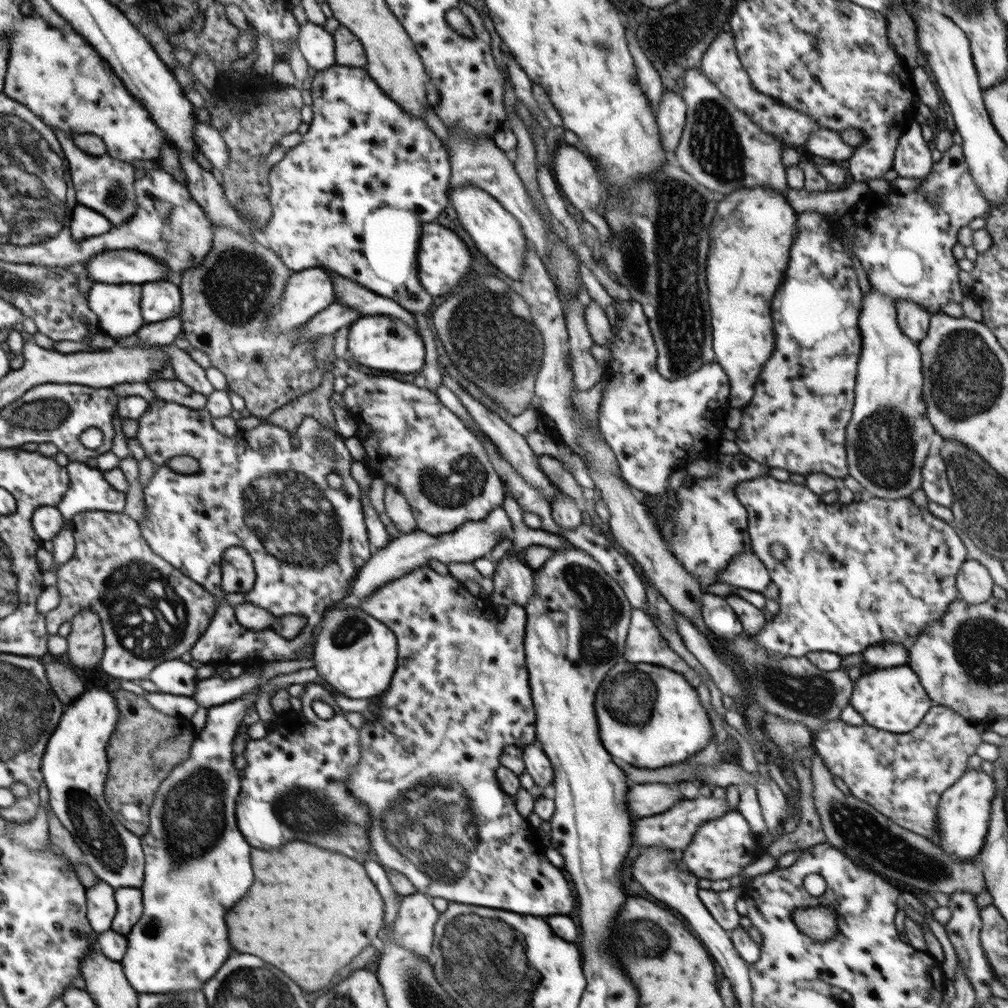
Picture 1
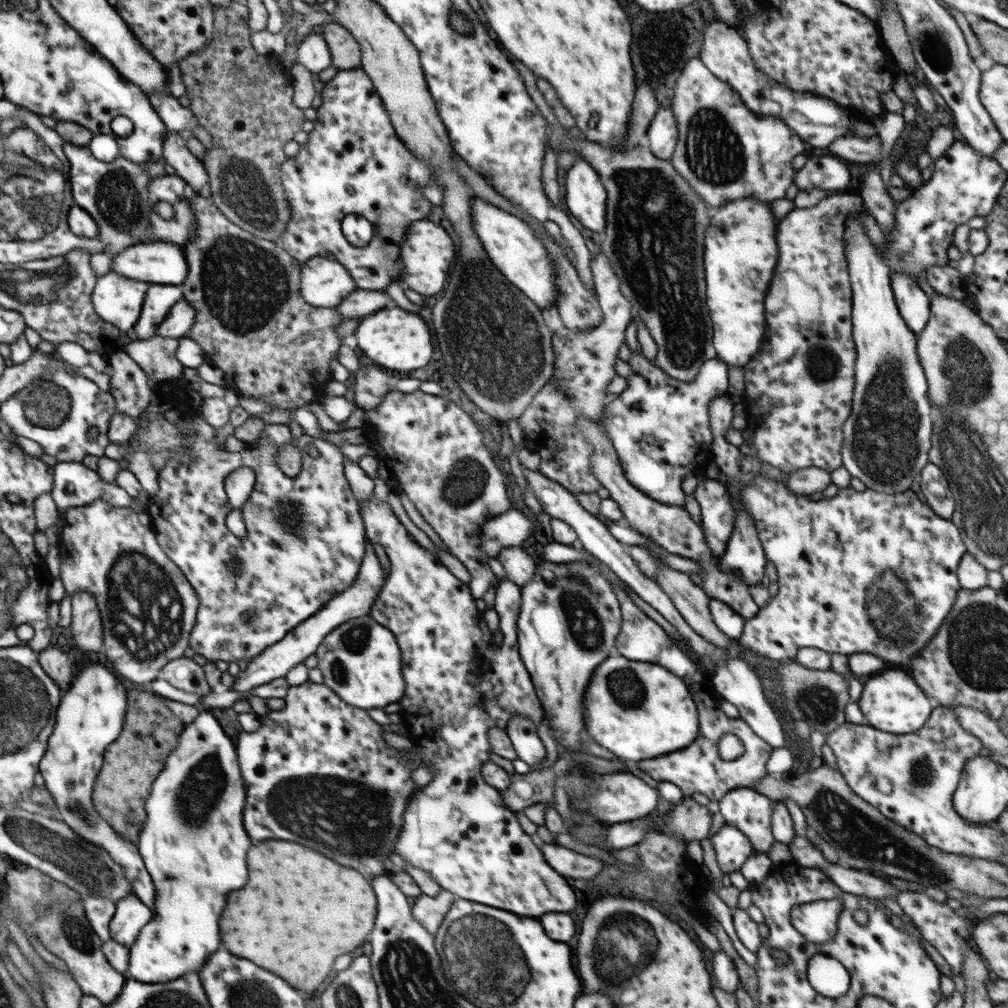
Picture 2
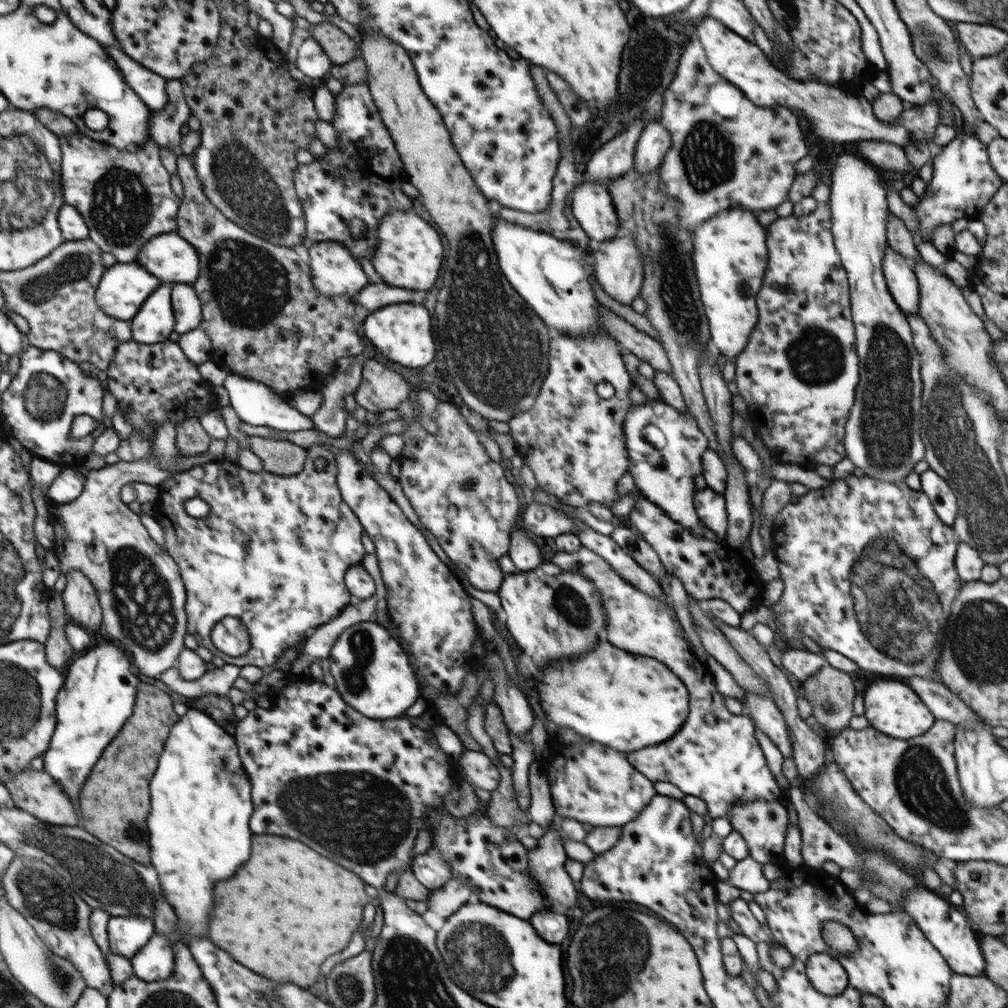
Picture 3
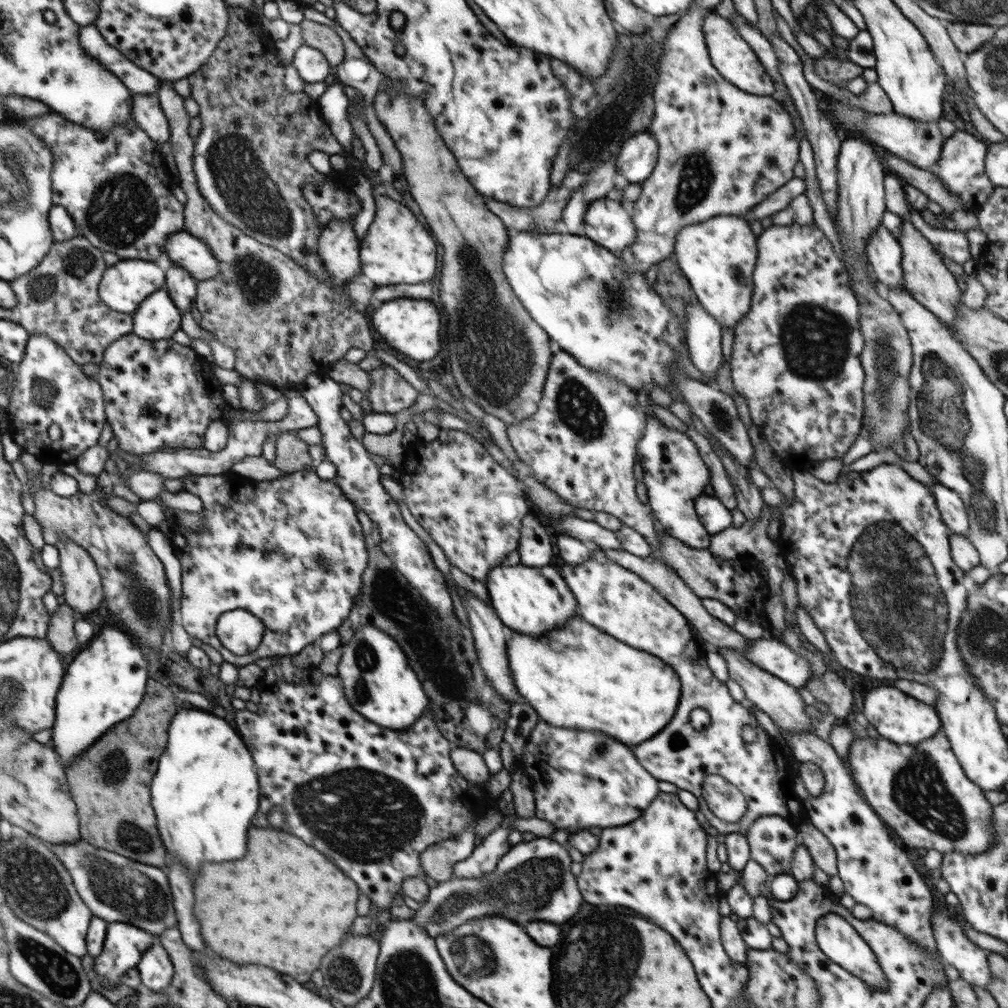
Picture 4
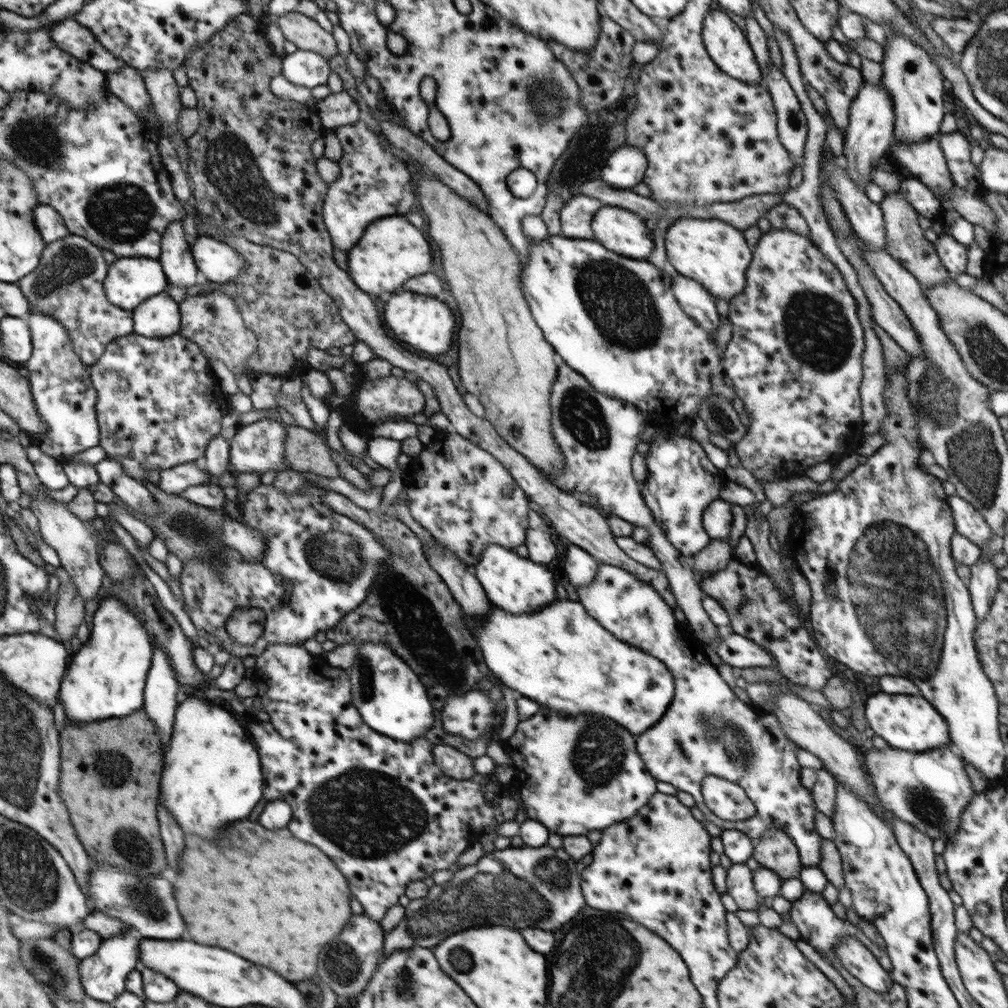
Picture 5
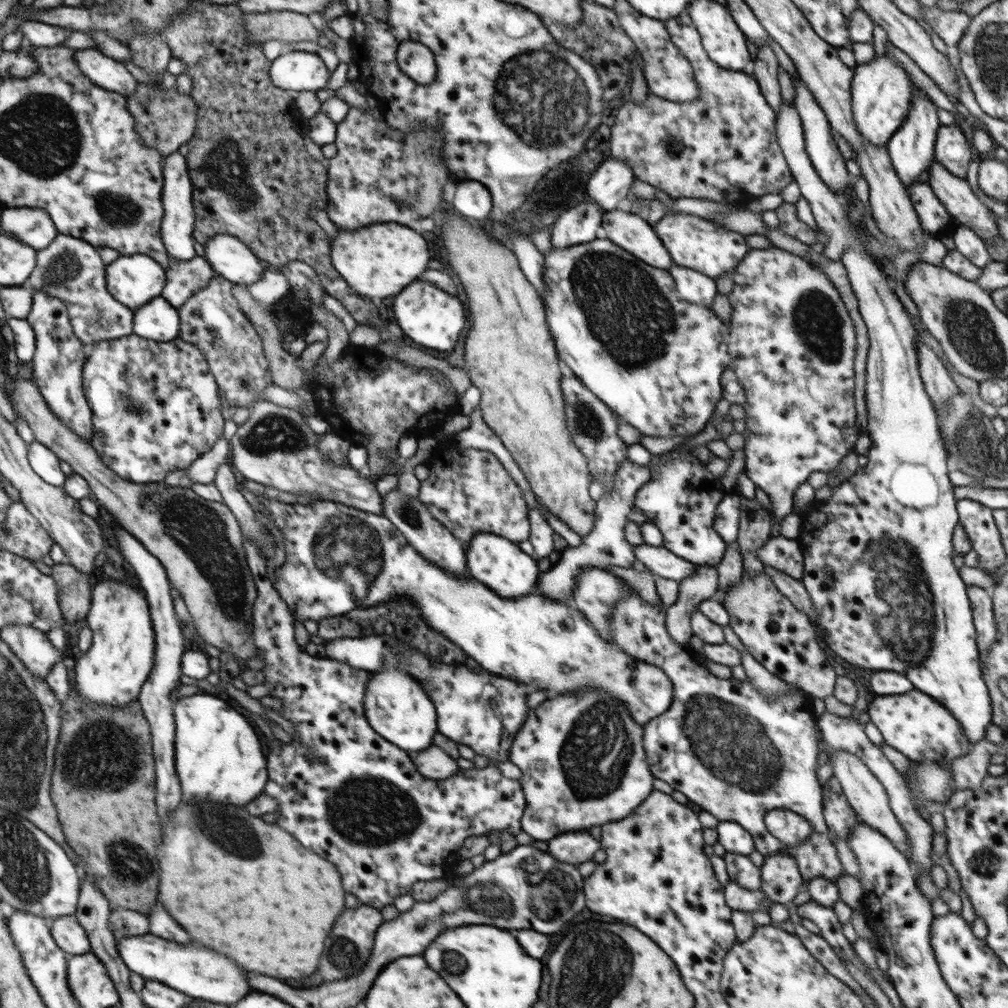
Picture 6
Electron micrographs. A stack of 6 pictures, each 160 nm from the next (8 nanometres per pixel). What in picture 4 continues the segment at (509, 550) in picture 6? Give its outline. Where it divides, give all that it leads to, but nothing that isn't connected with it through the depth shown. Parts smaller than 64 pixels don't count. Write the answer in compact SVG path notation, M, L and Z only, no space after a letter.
M505 562L490 570L485 584L491 606L505 626L532 638L562 628L579 613L577 598L566 584L561 571L549 564L530 567L523 564L512 566Z

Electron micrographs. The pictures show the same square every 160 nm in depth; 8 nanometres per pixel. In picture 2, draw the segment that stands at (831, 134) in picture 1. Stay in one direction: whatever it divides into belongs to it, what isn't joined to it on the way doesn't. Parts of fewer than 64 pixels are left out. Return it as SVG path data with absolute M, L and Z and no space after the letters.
M841 136L828 146L832 156L852 162L869 163L880 157L881 140L879 137L864 139L859 136Z

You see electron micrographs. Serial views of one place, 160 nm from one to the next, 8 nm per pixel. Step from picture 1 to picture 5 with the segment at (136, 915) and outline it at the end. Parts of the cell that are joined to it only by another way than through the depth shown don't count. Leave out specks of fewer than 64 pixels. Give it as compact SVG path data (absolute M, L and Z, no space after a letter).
M122 931L104 939L95 955L80 959L78 974L86 996L112 1004L119 994L127 990L128 976L139 968L139 946L140 938L135 937L130 931Z

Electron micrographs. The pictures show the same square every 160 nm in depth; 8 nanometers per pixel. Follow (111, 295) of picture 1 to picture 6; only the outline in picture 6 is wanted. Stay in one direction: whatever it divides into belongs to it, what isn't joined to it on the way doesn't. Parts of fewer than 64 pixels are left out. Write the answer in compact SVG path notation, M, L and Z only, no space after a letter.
M120 255L107 272L112 296L133 310L161 297L168 283L165 268L147 255Z

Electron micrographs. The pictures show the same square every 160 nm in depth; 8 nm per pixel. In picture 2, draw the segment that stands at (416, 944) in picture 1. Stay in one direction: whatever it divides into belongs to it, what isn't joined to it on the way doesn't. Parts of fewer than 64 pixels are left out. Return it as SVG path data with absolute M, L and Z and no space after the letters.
M443 888L438 896L428 896L422 893L420 896L415 897L411 911L419 924L430 934L435 935L446 913L450 910L450 905L458 899L460 898L457 894Z

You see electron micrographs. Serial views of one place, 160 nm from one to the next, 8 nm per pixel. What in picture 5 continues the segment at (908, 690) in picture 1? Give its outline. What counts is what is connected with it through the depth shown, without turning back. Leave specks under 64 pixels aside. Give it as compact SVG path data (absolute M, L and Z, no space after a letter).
M874 694L866 701L866 720L877 736L882 737L890 747L902 749L905 751L924 752L930 749L940 748L944 746L952 746L950 733L948 733L948 723L942 719L942 716L932 708L930 702L926 702L924 698L916 698L916 696L906 696L906 694Z

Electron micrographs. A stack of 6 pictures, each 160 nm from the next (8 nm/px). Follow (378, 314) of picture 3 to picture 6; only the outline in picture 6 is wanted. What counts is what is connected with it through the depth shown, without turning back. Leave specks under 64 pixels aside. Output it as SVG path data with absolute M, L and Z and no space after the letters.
M414 282L406 286L394 298L392 310L400 328L410 340L434 350L452 350L466 324L462 302L452 292L448 294L426 282Z

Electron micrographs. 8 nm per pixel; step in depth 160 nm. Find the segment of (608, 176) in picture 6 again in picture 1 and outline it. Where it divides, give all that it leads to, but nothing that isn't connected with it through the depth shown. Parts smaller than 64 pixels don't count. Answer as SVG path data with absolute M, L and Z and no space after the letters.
M666 89L656 108L663 147L673 155L679 145L687 115L687 104L679 92Z

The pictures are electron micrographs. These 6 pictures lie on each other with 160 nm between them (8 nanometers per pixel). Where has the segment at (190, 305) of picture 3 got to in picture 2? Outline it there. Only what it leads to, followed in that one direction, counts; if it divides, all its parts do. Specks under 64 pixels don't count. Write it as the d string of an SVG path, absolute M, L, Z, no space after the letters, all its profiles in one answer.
M182 298L170 308L167 317L156 327L155 334L178 339L186 337L190 327L194 324L195 316L195 308Z

